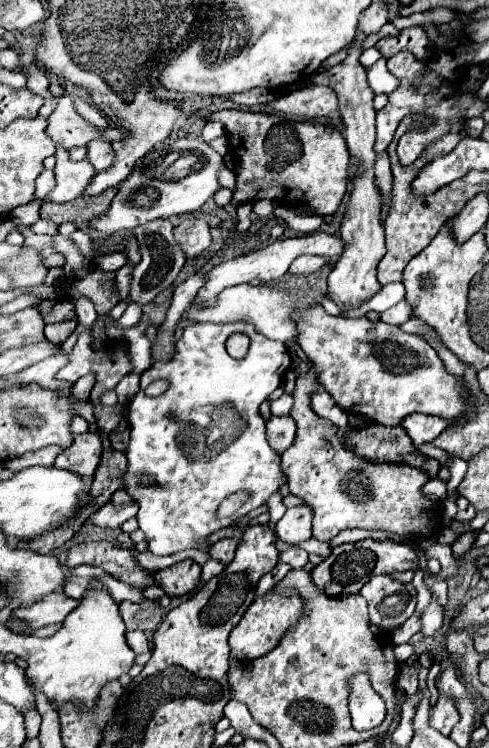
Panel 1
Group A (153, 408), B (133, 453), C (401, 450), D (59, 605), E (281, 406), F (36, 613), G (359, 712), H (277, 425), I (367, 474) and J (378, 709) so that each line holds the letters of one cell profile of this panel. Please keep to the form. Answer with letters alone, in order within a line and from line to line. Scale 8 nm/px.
A B
C
D F
E
G J
H
I

